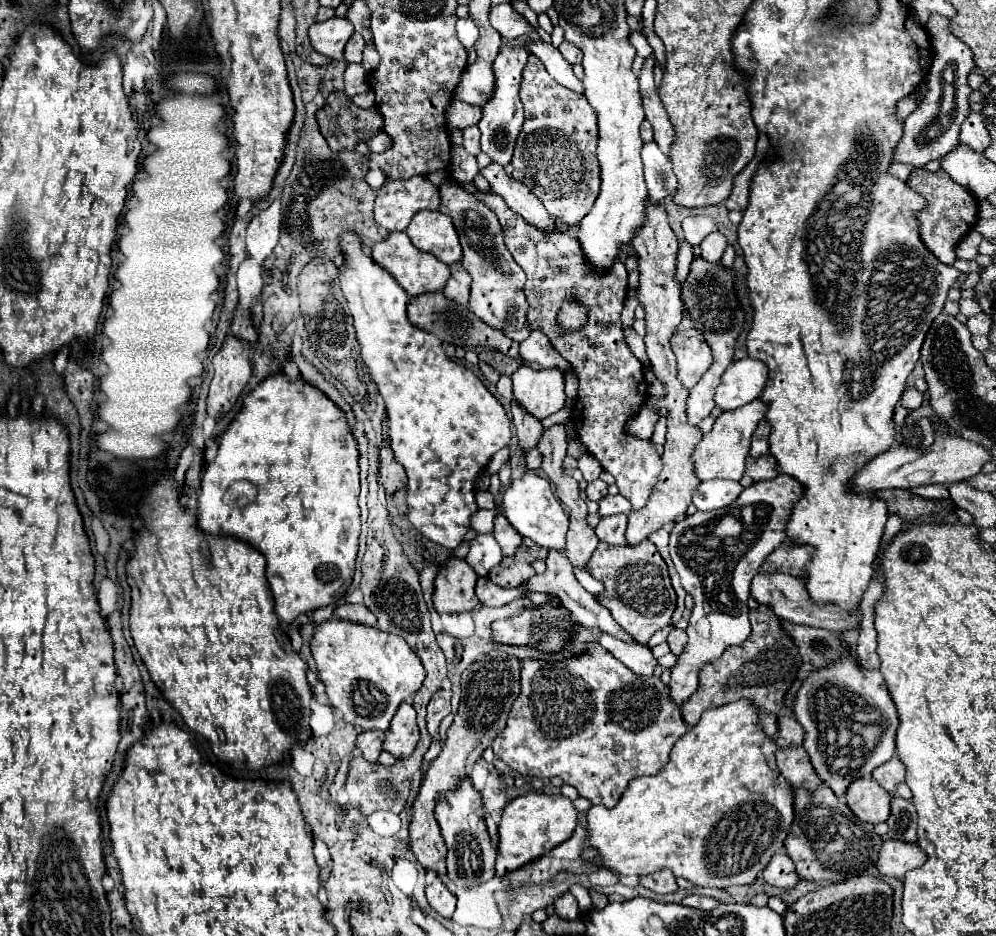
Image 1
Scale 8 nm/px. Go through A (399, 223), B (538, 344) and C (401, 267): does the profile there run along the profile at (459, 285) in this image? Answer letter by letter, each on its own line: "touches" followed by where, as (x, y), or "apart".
A: apart
B: apart
C: touches (448, 278)

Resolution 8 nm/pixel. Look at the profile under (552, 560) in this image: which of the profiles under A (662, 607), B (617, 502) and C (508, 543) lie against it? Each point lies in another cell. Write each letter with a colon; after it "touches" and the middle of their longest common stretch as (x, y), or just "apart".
A: touches (605, 608)
B: apart
C: apart

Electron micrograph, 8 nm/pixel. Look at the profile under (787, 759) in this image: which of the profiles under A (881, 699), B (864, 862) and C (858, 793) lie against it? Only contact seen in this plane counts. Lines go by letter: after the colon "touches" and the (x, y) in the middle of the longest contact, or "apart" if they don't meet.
A: touches (813, 765)
B: touches (808, 790)
C: apart

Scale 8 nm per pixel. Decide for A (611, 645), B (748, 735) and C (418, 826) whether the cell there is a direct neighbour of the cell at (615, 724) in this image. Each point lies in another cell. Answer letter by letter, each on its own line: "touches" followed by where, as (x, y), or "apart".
A: touches (622, 662)
B: touches (643, 774)
C: touches (511, 706)

